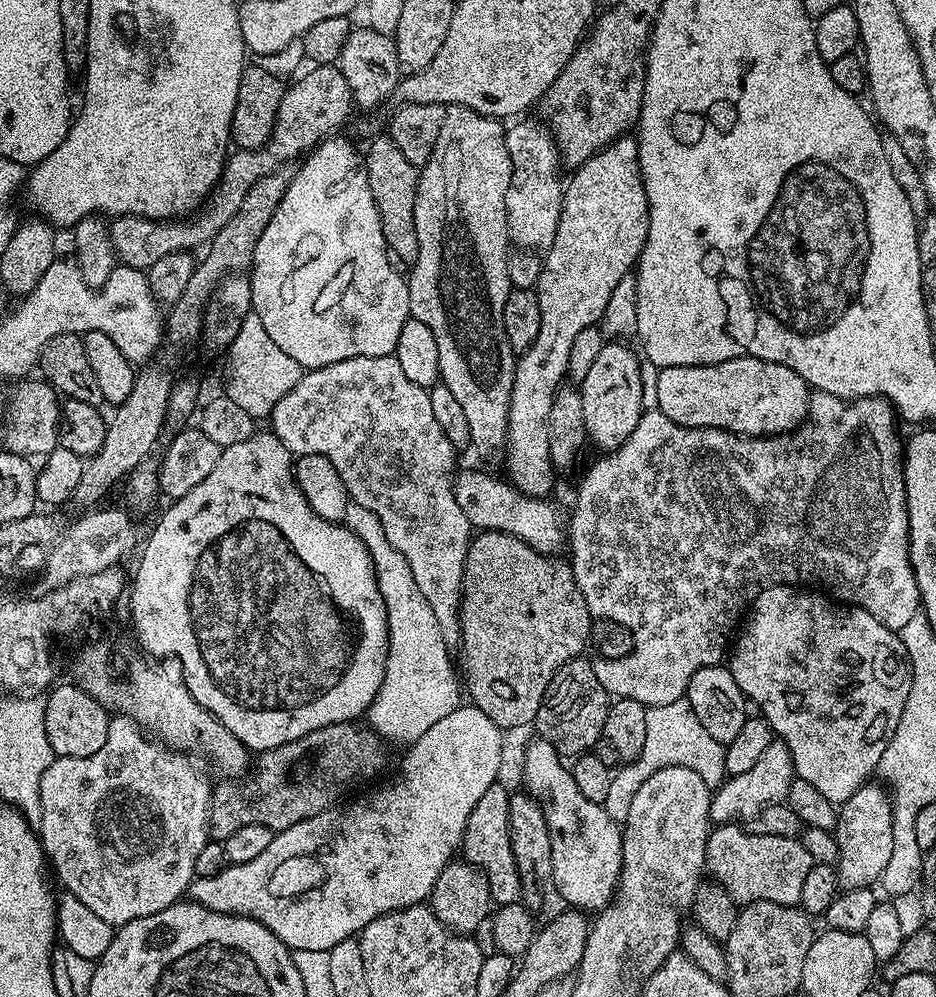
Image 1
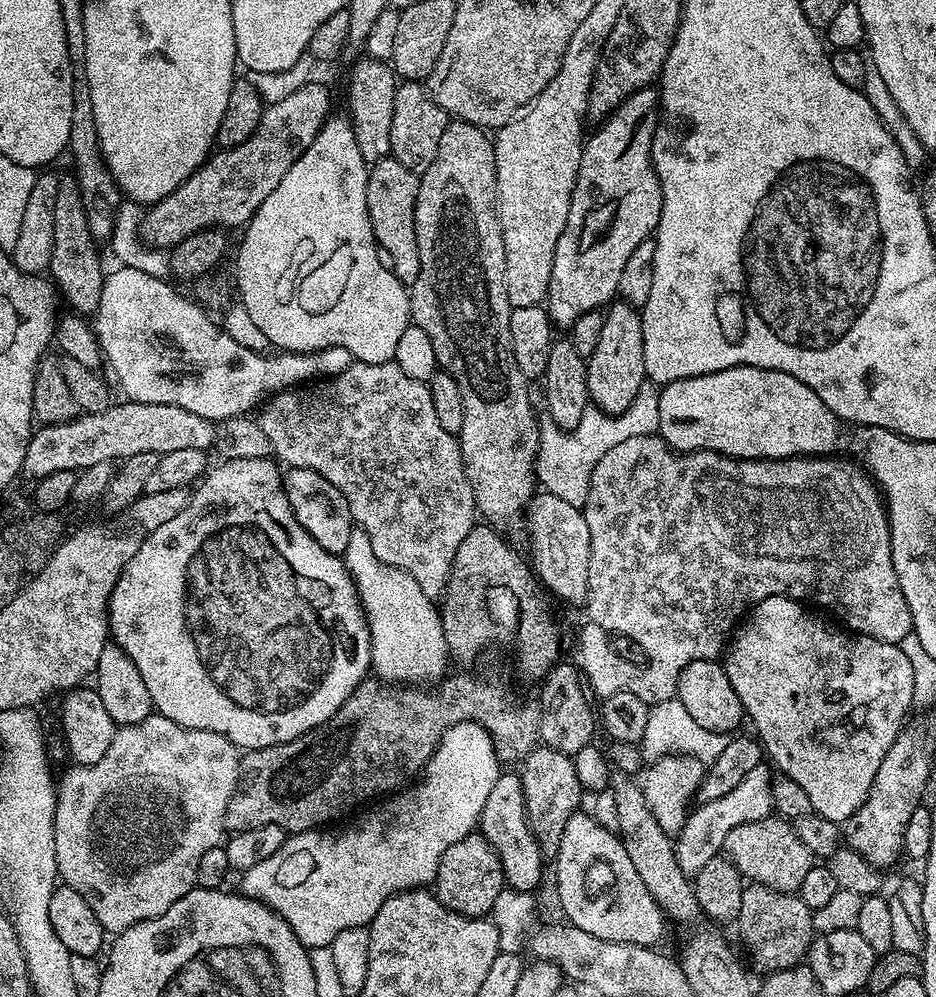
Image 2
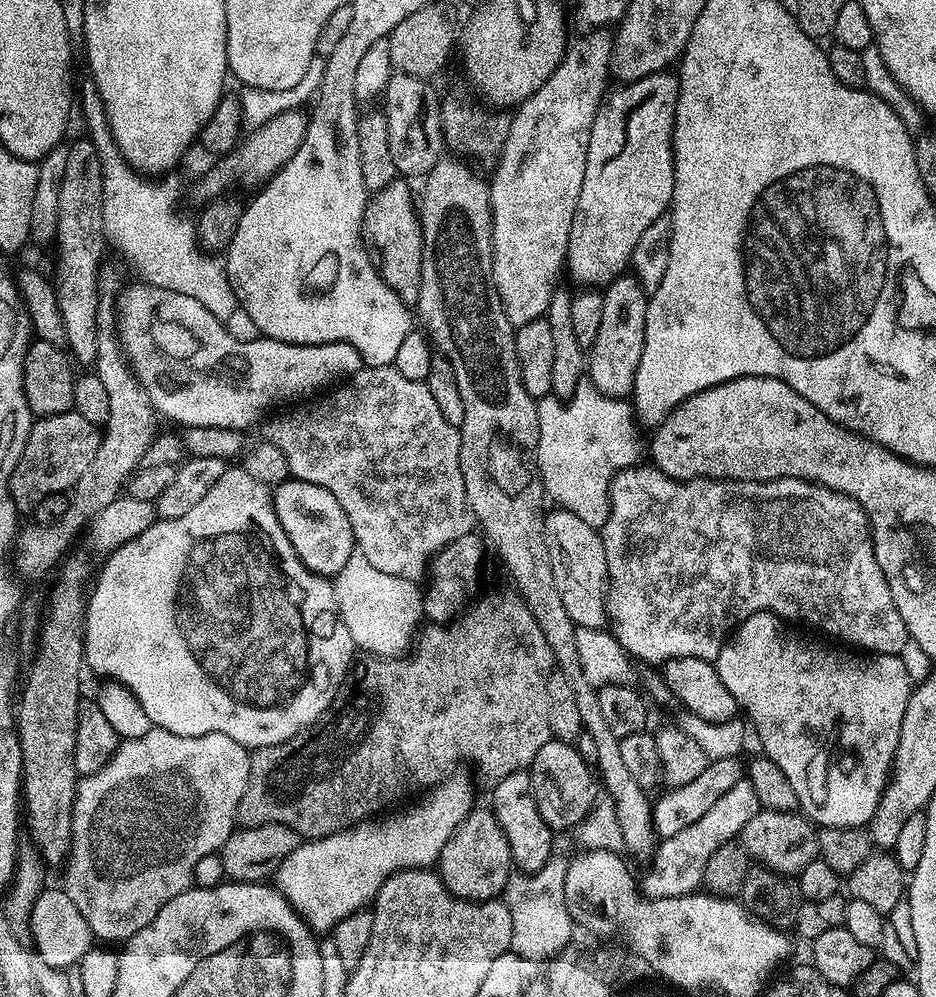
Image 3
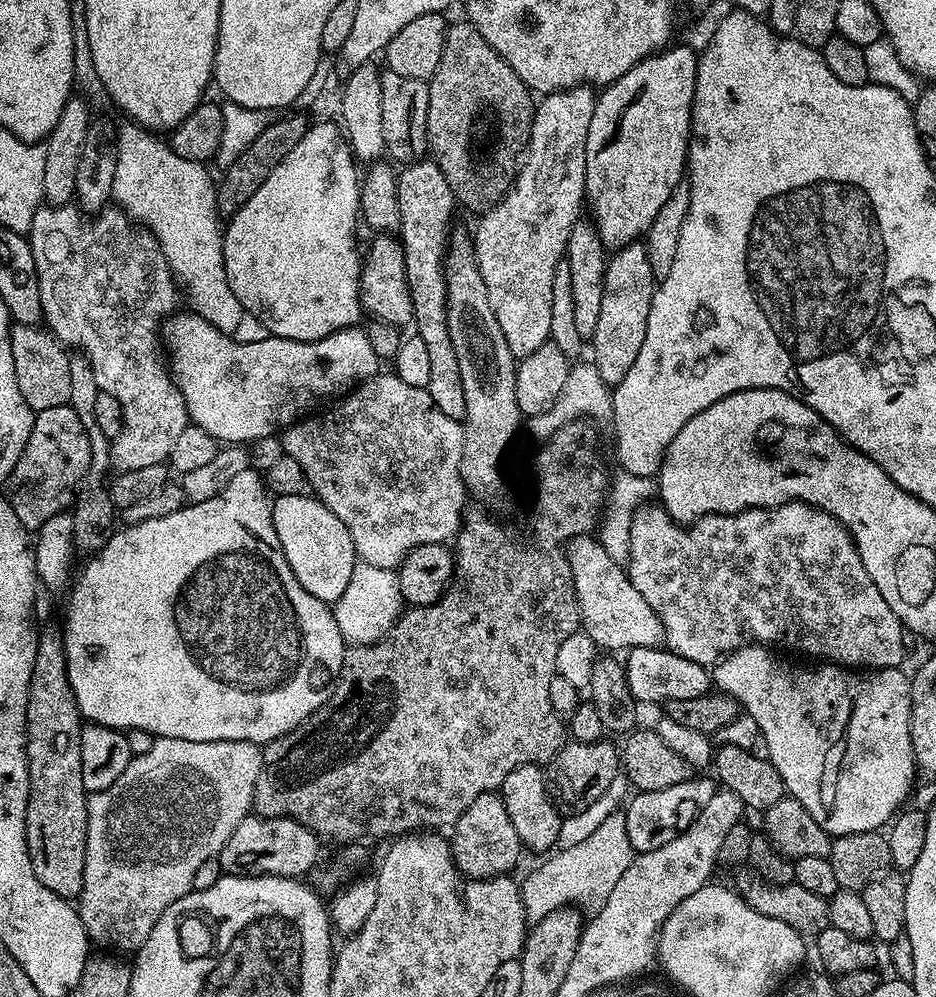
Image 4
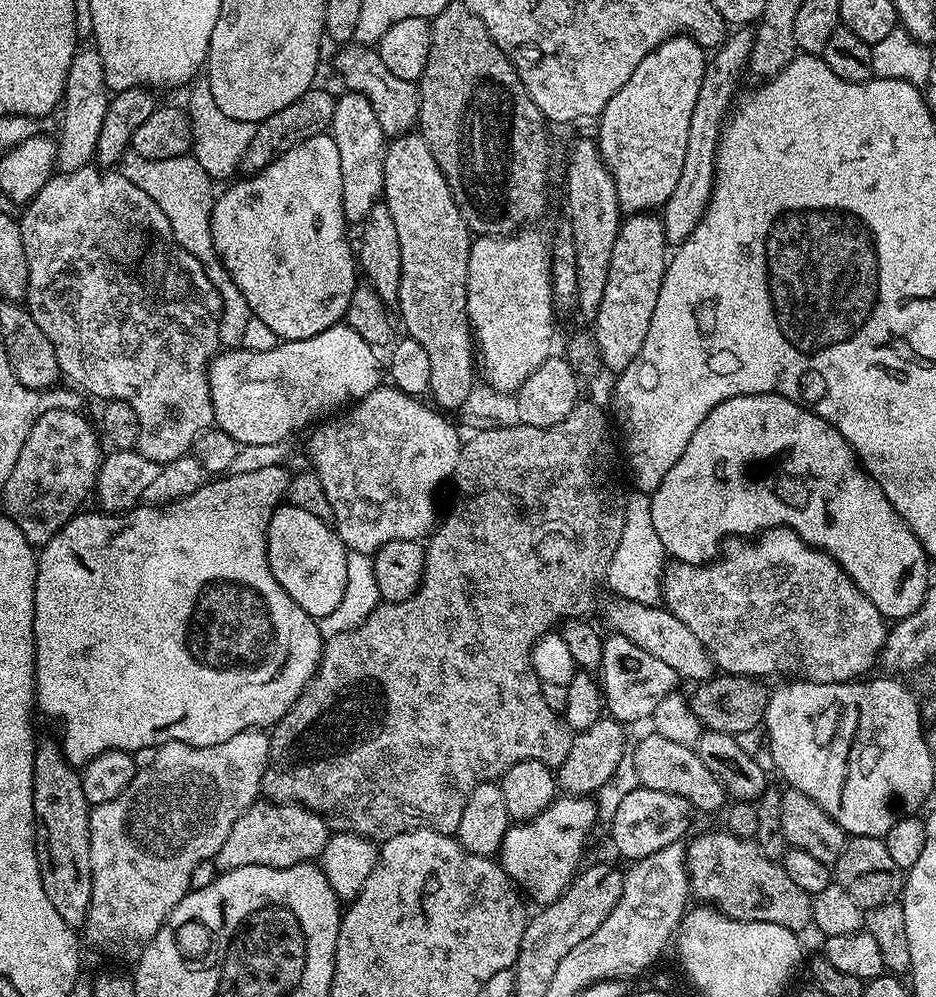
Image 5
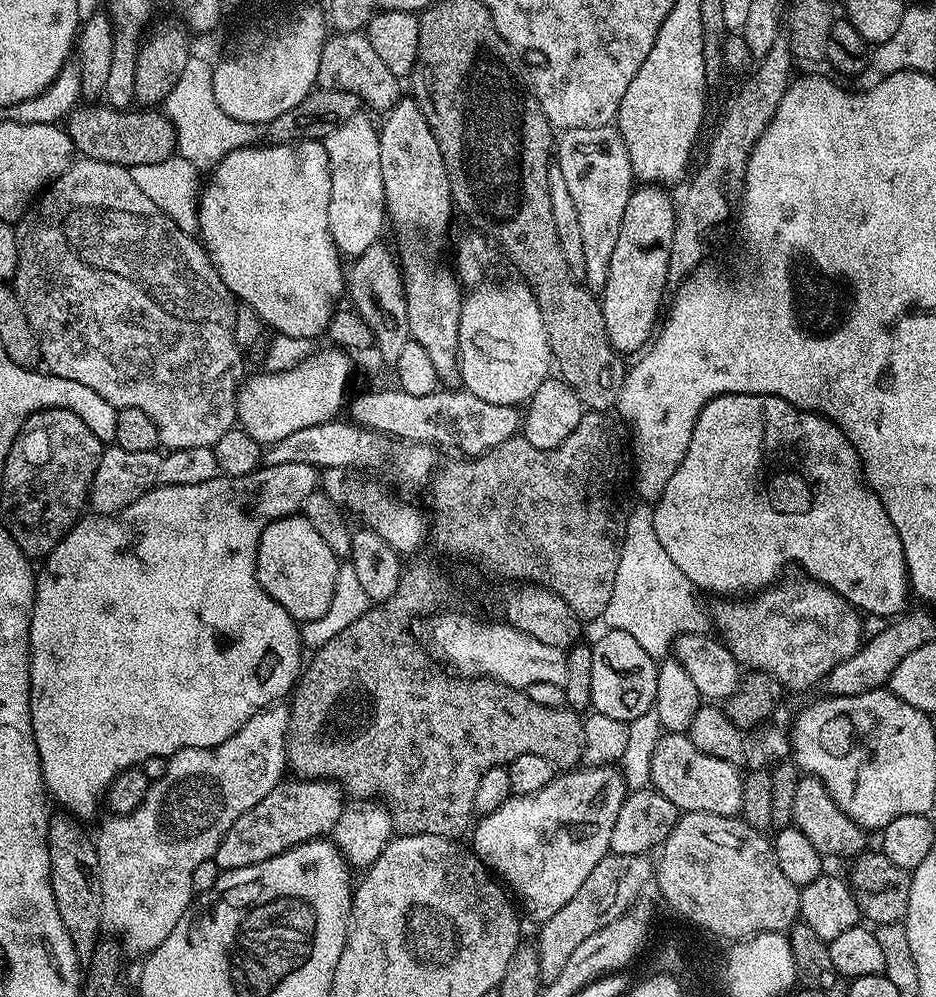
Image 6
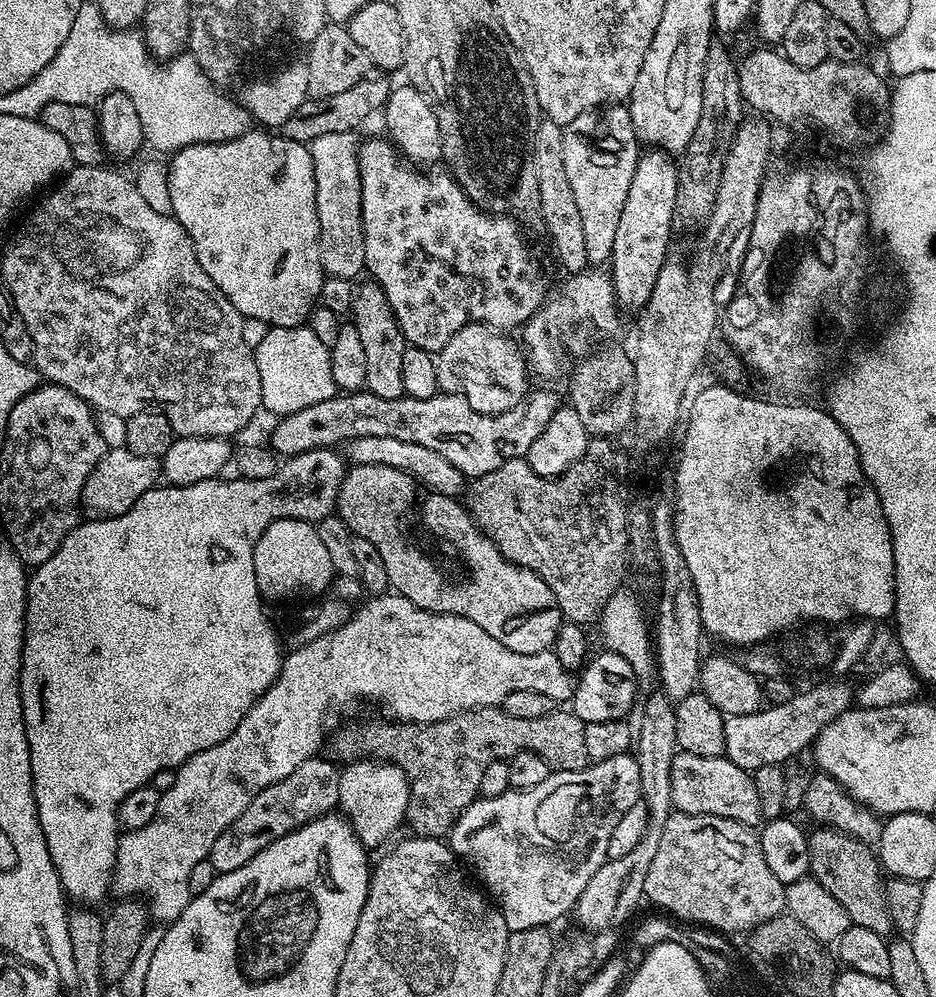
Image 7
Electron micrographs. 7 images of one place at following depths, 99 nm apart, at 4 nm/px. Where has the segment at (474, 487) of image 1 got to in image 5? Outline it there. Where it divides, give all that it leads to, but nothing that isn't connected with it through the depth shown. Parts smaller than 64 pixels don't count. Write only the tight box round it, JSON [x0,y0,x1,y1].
[604,598,714,682]

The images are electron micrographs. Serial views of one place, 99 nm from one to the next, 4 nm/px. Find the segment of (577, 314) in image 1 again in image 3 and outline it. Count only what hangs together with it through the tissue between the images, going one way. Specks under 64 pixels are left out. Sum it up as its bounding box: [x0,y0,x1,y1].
[566,71,680,286]

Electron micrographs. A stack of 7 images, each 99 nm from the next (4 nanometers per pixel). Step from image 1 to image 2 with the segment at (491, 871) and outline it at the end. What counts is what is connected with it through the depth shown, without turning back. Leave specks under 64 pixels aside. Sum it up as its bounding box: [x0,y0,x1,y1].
[478,771,546,893]

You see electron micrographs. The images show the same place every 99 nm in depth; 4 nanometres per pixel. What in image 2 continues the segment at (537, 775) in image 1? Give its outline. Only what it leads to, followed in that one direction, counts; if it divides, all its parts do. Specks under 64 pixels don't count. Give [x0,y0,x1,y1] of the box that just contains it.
[554,811,666,948]

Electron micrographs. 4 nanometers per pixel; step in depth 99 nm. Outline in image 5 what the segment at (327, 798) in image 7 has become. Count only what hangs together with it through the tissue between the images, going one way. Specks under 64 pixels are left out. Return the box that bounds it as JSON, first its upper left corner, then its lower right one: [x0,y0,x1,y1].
[214,798,329,873]

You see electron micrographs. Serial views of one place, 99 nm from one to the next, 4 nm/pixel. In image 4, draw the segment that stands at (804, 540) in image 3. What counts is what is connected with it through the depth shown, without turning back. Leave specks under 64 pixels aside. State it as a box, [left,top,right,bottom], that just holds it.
[626,502,906,668]

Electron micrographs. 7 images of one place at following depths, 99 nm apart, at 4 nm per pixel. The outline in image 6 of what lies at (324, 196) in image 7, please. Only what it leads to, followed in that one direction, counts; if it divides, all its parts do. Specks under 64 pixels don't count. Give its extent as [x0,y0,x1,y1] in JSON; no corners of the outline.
[322,114,386,258]

